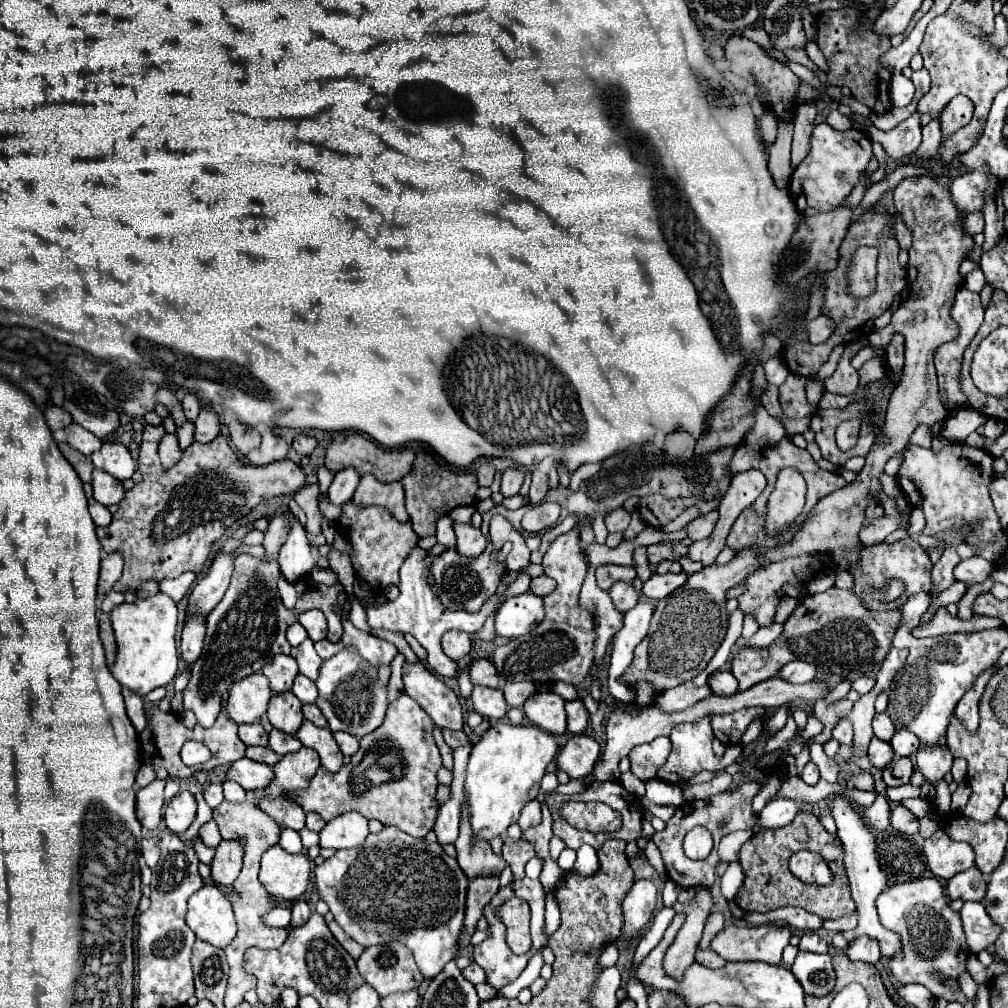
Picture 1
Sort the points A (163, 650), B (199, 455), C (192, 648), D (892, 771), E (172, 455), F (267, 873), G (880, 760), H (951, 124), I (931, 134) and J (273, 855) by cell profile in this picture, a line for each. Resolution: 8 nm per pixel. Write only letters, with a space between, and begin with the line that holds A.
A
B
C
D
E
F J
G
H
I

